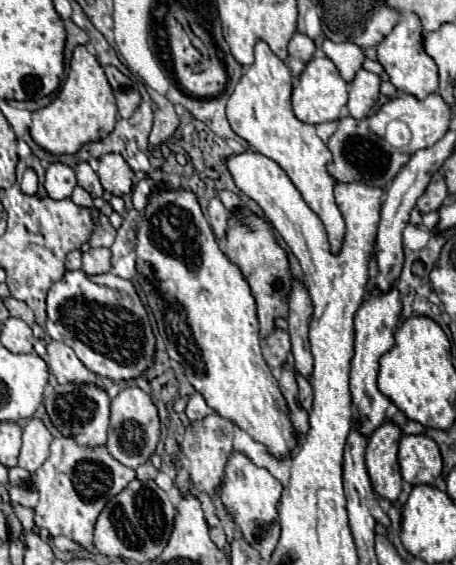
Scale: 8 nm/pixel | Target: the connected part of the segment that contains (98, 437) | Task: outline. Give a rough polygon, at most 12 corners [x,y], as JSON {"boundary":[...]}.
{"boundary":[[90,384],[44,398],[50,422],[80,446],[106,444],[110,398]]}

